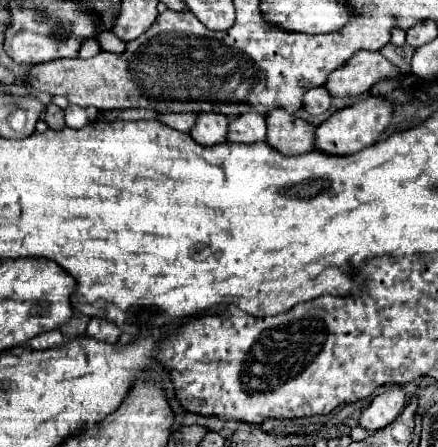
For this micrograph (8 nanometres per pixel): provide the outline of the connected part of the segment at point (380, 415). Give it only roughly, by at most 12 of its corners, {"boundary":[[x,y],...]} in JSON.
{"boundary":[[403,387],[377,395],[361,413],[359,427],[379,431],[405,405]]}

